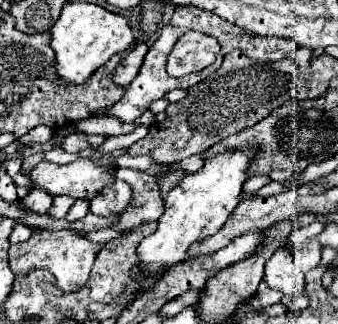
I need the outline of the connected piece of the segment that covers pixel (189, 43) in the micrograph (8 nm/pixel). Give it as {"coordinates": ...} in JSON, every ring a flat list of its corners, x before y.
{"coordinates":[[187,31,177,39,169,57,167,57,167,75,181,77,187,73,201,71,211,65,219,55,221,47,215,37,205,35,201,31]]}

